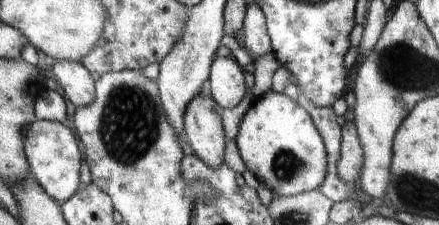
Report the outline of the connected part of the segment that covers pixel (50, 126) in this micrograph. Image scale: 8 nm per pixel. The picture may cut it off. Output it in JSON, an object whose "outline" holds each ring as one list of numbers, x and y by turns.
{"outline":[[34,121,27,131,25,153,28,154,29,165,33,165,30,172,53,199,67,201,76,195,79,189,79,165,83,157,71,129,59,122]]}

